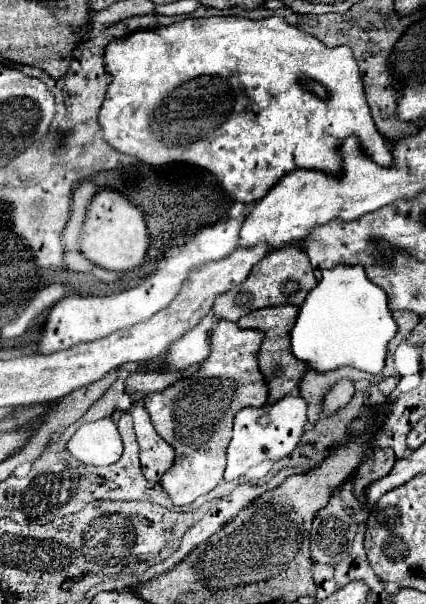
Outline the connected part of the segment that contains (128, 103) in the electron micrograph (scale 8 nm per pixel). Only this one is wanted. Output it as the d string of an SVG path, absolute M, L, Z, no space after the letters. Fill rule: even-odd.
M210 16L210 18L186 18L186 20L180 20L180 22L176 22L176 24L170 24L170 26L160 26L160 28L152 28L152 30L138 30L138 32L132 32L130 36L126 36L126 38L122 38L122 40L116 40L116 42L110 42L108 46L106 46L106 54L104 54L104 64L106 64L106 68L108 68L108 72L112 74L112 84L108 86L108 90L106 90L106 98L104 98L104 104L102 104L102 108L100 108L100 116L98 116L98 122L100 122L100 126L102 126L102 130L104 130L104 140L112 146L112 148L116 148L118 152L122 152L122 154L130 154L130 156L138 156L142 162L146 162L146 164L152 164L152 166L160 166L160 164L166 164L166 162L188 162L188 164L194 164L194 166L200 166L200 168L206 168L208 172L212 172L218 180L220 180L220 184L224 186L224 190L232 196L232 198L236 198L238 202L244 202L244 204L252 204L252 202L258 202L260 198L264 198L264 194L280 180L280 178L284 178L288 172L292 172L292 170L320 170L320 172L326 172L326 174L332 174L332 176L340 176L342 174L342 154L340 154L340 146L344 144L344 140L348 138L348 136L356 136L358 138L358 144L360 144L360 150L370 158L370 160L374 160L376 164L380 164L380 166L386 166L386 168L392 168L394 166L394 156L392 156L392 152L390 152L390 148L386 146L386 140L380 136L380 132L376 130L376 124L374 124L374 120L372 120L372 114L370 114L370 108L368 108L368 102L366 102L366 94L364 94L364 88L362 88L362 78L360 78L360 72L358 72L358 64L356 64L356 60L354 60L354 56L352 56L352 50L350 48L346 48L346 46L338 46L338 48L328 48L328 46L324 46L318 38L314 38L314 36L310 36L310 34L306 34L306 32L300 32L298 28L294 28L294 26L290 26L290 24L286 24L282 18L278 18L278 16L272 16L272 18L266 18L266 20L248 20L248 18L240 18L240 16ZM184 114L192 114L192 122L190 120L186 120L186 122L182 122L182 118L184 118ZM158 116L158 130L154 130L152 128L152 122L154 122L154 118Z

